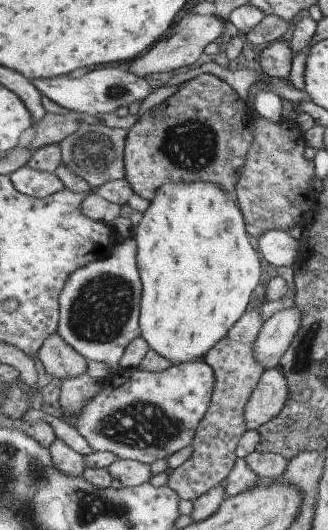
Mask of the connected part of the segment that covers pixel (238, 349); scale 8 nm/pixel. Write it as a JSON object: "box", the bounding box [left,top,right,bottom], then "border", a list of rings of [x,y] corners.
{"box":[167,309,266,502],"border":[[[256,309],[247,311],[234,329],[228,332],[227,336],[204,357],[208,365],[215,369],[215,393],[211,407],[200,422],[195,440],[191,444],[193,452],[190,459],[184,465],[174,469],[168,477],[167,484],[178,493],[181,499],[195,502],[212,488],[222,485],[232,471],[236,460],[240,458],[237,449],[243,435],[248,431],[245,409],[250,396],[266,371],[255,358],[253,348],[259,331],[265,324],[260,314]]]}

